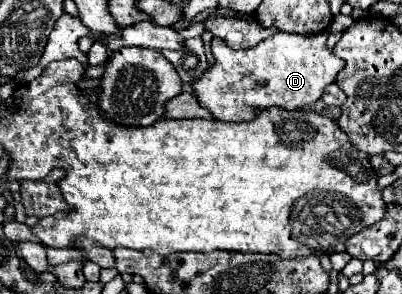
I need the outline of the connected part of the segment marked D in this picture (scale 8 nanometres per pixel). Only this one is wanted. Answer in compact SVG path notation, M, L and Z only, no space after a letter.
M279 32L253 48L233 50L221 38L211 40L215 62L203 72L199 80L191 82L197 102L215 118L225 122L251 120L257 108L279 106L285 110L299 110L315 104L325 86L335 82L343 62L325 46L327 32L315 36Z

